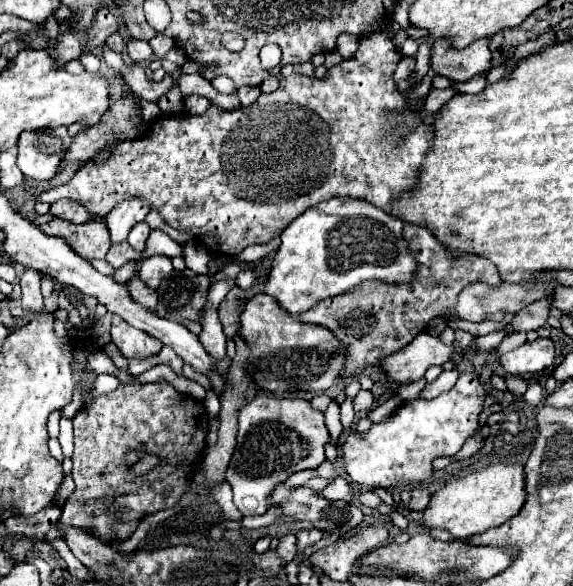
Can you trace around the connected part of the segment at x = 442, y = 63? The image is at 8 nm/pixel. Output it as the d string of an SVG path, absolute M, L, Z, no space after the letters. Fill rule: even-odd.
M439 38L433 46L431 68L453 82L469 82L473 76L487 74L491 70L489 38L481 38L463 50L457 50L449 40Z

